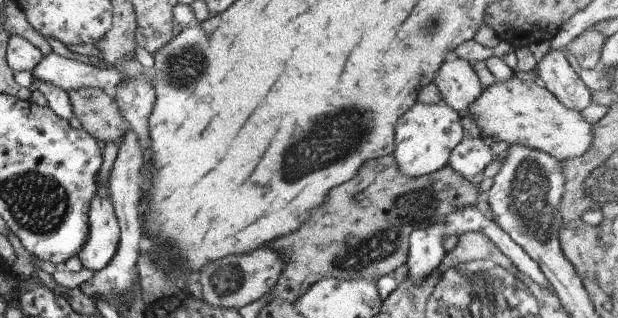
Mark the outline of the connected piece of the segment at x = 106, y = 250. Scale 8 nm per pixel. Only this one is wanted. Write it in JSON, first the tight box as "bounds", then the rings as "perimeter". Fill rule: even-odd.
{"bounds":[77,183,119,273],"perimeter":[[[96,183],[97,189],[95,189],[95,195],[89,203],[89,209],[87,209],[87,221],[88,221],[88,233],[87,237],[77,253],[77,257],[81,262],[81,265],[85,269],[89,269],[93,273],[103,269],[117,249],[119,239],[119,227],[115,213],[113,211],[113,205],[111,203],[111,197],[109,197],[109,191],[107,187]]]}

